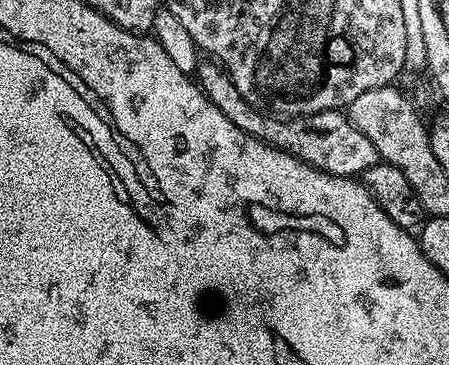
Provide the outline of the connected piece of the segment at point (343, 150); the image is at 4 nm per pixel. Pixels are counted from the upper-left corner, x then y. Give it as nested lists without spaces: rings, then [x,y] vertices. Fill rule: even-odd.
[[[213,60],[199,61],[196,82],[206,98],[212,100],[212,104],[216,104],[216,108],[220,108],[220,112],[224,112],[224,116],[228,116],[228,120],[232,120],[232,124],[240,128],[240,132],[248,132],[248,136],[267,142],[272,148],[288,152],[312,168],[323,170],[332,176],[352,178],[362,175],[368,168],[372,168],[372,164],[380,161],[372,140],[368,140],[364,132],[357,130],[342,110],[325,110],[309,116],[298,116],[293,120],[265,114],[248,104],[248,100],[244,100],[240,92],[236,92],[226,71]]]

